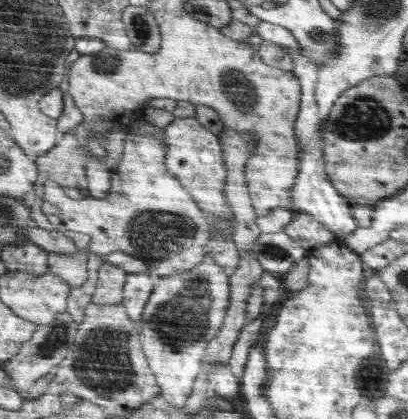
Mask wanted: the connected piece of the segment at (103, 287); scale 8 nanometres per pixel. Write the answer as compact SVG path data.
M104 262L99 270L92 302L95 304L121 304L124 301L124 287L127 278L127 271Z

